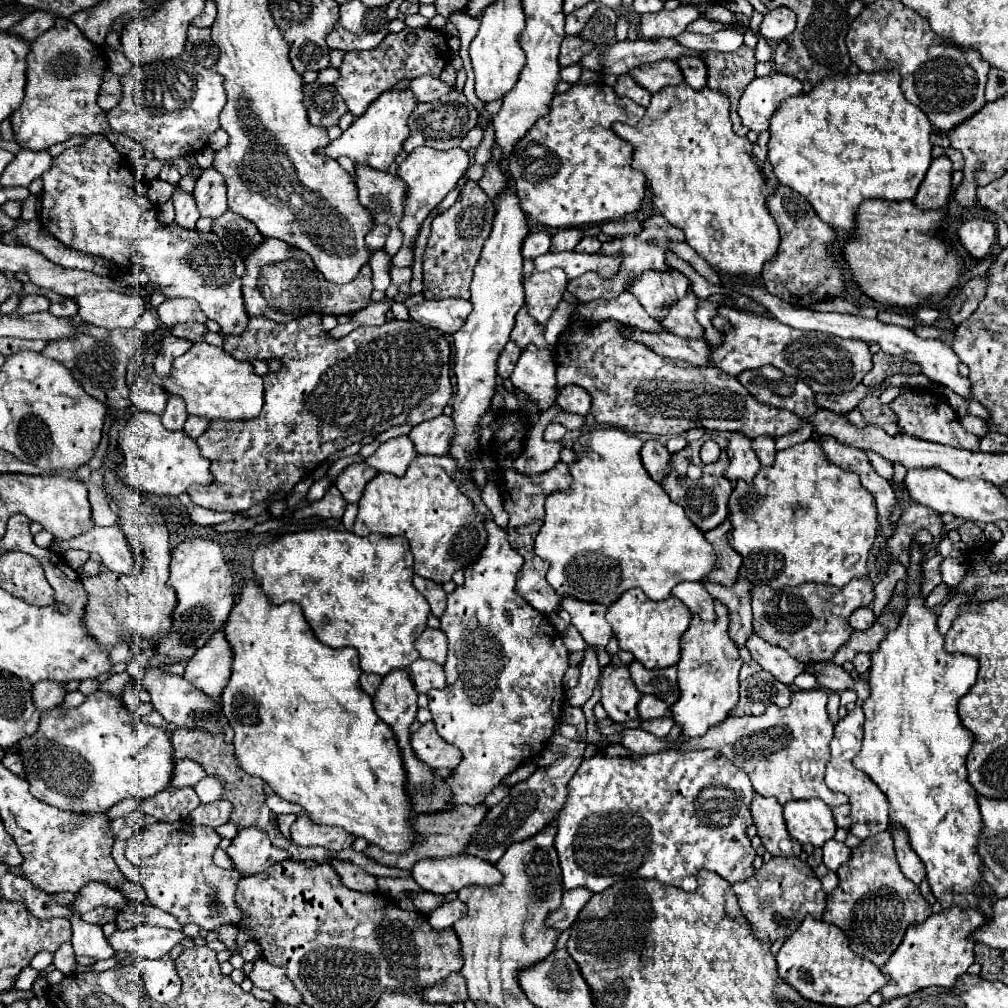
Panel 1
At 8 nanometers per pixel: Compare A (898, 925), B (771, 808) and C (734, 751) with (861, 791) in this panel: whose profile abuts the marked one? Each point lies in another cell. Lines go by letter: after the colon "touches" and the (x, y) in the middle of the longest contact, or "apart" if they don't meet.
A: touches (874, 835)
B: apart
C: touches (824, 771)

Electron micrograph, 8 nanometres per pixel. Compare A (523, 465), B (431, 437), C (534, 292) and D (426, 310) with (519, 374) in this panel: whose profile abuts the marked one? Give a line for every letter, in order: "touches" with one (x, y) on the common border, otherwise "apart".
A: touches (548, 408)
B: apart
C: apart
D: apart

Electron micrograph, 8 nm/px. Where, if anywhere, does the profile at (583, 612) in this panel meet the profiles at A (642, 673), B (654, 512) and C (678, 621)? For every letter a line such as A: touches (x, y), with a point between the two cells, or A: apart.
A: apart
B: touches (585, 601)
C: touches (608, 621)

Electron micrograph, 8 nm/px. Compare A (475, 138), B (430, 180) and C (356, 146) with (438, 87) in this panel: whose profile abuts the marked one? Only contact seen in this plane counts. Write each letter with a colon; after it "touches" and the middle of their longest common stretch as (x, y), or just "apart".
A: apart
B: apart
C: touches (414, 94)

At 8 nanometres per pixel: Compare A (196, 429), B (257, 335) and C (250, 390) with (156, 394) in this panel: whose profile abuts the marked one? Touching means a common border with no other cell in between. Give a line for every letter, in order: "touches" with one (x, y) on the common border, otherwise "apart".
A: apart
B: apart
C: touches (155, 383)

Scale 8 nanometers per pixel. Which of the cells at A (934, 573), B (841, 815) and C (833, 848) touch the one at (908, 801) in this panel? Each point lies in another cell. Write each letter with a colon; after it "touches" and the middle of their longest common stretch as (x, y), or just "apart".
A: touches (921, 579)
B: apart
C: apart

